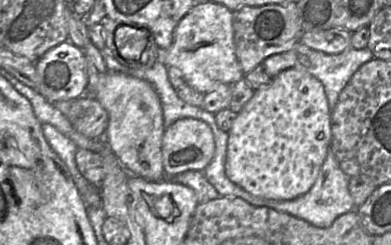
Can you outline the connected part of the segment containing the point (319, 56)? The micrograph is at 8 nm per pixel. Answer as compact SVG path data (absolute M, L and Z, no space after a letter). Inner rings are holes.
M297 42L289 51L271 55L264 59L262 64L266 73L271 78L288 68L297 68L307 71L313 75L323 84L325 94L328 99L328 106L332 112L338 101L340 92L346 86L353 74L359 69L360 66L373 58L373 53L367 47L362 49L354 49L349 46L339 54L326 54L322 51L311 49L304 44Z

